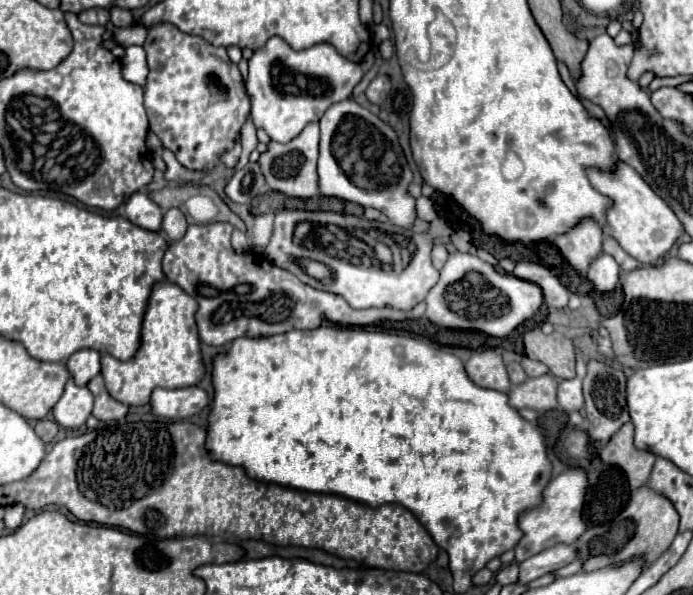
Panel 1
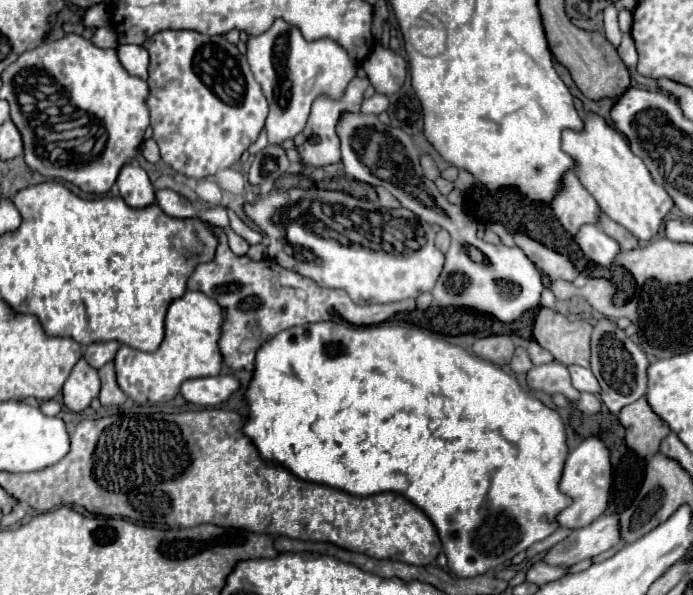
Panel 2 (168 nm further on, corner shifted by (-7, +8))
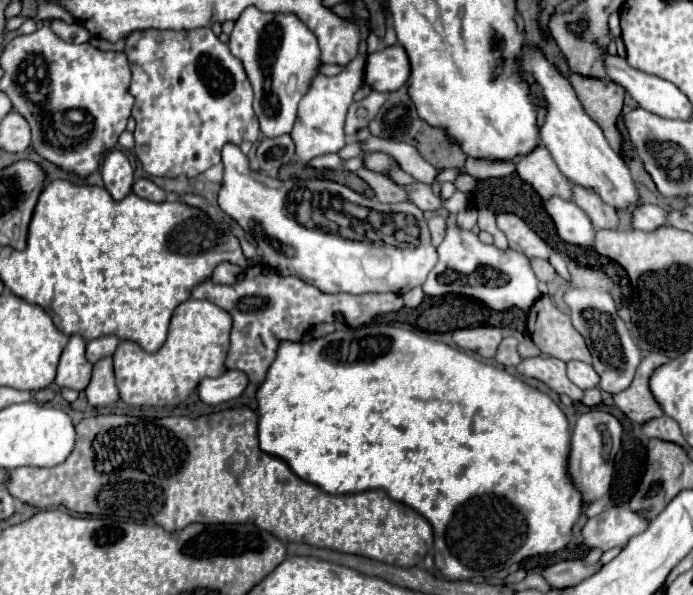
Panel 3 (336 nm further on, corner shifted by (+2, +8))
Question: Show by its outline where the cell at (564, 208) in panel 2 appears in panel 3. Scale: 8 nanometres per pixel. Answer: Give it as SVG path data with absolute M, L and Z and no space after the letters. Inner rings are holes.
M539 146L535 148L535 152L523 156L517 162L517 174L521 180L531 184L543 200L549 200L553 196L573 200L573 184L561 174L545 146Z

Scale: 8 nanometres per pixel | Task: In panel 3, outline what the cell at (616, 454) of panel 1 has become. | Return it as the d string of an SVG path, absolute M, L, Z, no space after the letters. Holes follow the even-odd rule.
M663 354L645 356L637 368L637 374L635 374L635 380L631 382L631 386L613 396L615 406L631 420L633 426L643 426L649 420L659 418L663 414L659 404L655 402L655 398L649 392L649 376L657 366L661 366L665 362L669 362L669 358Z

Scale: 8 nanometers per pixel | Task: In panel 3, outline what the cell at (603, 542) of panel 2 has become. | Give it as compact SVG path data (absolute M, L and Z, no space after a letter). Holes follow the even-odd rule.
M611 506L603 510L599 516L589 518L581 528L583 546L593 550L609 550L627 544L631 536L637 536L647 528L647 520L625 506Z

